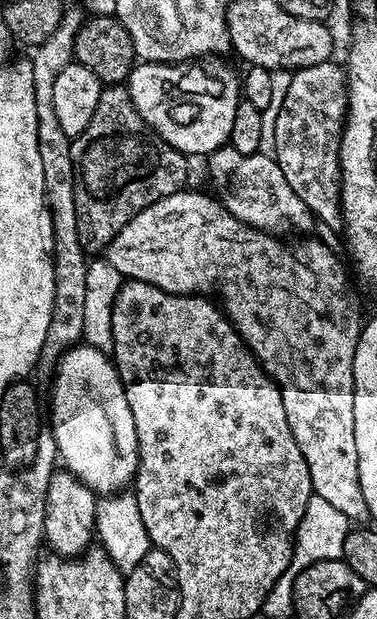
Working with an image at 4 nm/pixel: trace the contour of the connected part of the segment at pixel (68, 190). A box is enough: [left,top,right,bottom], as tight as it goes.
[30,19,90,363]

